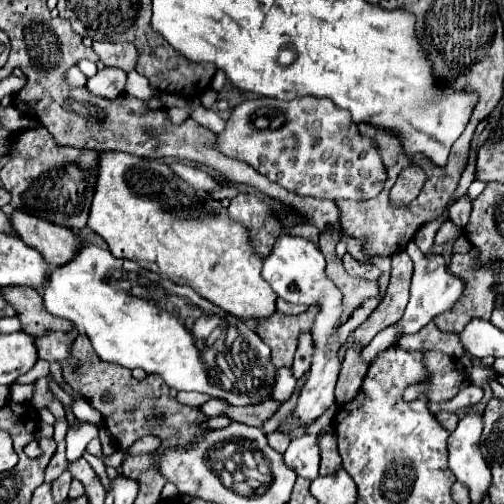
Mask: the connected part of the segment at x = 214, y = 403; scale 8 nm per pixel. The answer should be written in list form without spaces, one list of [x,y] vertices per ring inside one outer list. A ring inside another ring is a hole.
[[[210,399],[210,401],[206,401],[206,403],[200,407],[200,411],[202,411],[204,415],[208,415],[208,417],[214,417],[214,415],[220,415],[226,407],[228,407],[228,403],[220,403],[218,399]]]

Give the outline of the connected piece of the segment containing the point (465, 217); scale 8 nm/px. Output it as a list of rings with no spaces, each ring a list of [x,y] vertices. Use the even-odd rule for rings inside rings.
[[[466,194],[454,203],[454,205],[451,205],[449,215],[454,225],[461,229],[466,226],[470,217],[471,207],[472,202],[468,199],[468,195]]]

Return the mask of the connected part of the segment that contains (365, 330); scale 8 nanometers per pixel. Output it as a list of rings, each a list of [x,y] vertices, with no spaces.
[[[400,251],[392,257],[392,271],[390,271],[390,285],[386,289],[384,301],[378,309],[356,329],[358,343],[368,345],[372,337],[382,331],[384,327],[402,319],[404,309],[410,299],[410,281],[412,281],[414,263],[406,251]]]

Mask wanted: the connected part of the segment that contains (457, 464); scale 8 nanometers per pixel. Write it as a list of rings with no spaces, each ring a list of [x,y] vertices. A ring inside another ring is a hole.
[[[468,411],[456,431],[448,437],[450,447],[450,469],[456,479],[470,489],[472,503],[490,487],[490,469],[480,453],[480,435],[484,429],[484,417],[478,411]]]

